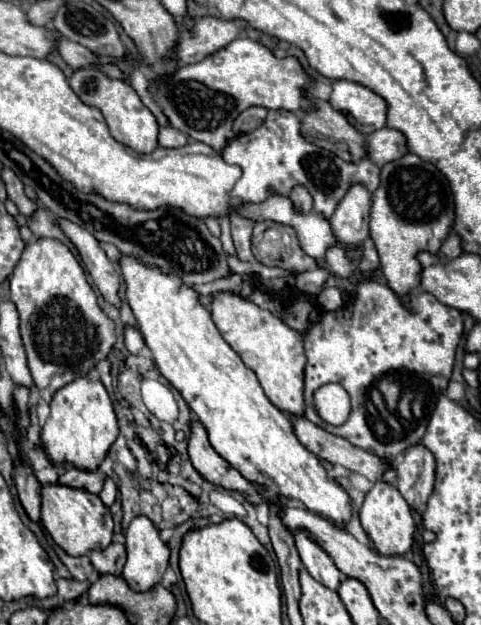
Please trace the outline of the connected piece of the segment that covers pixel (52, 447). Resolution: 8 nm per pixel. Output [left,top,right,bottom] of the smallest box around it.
[41,376,117,470]

